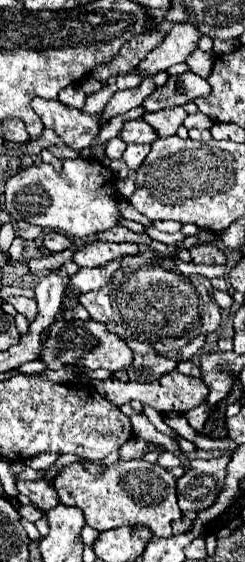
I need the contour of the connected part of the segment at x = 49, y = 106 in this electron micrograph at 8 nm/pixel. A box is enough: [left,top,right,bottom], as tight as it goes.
[32,98,102,152]

